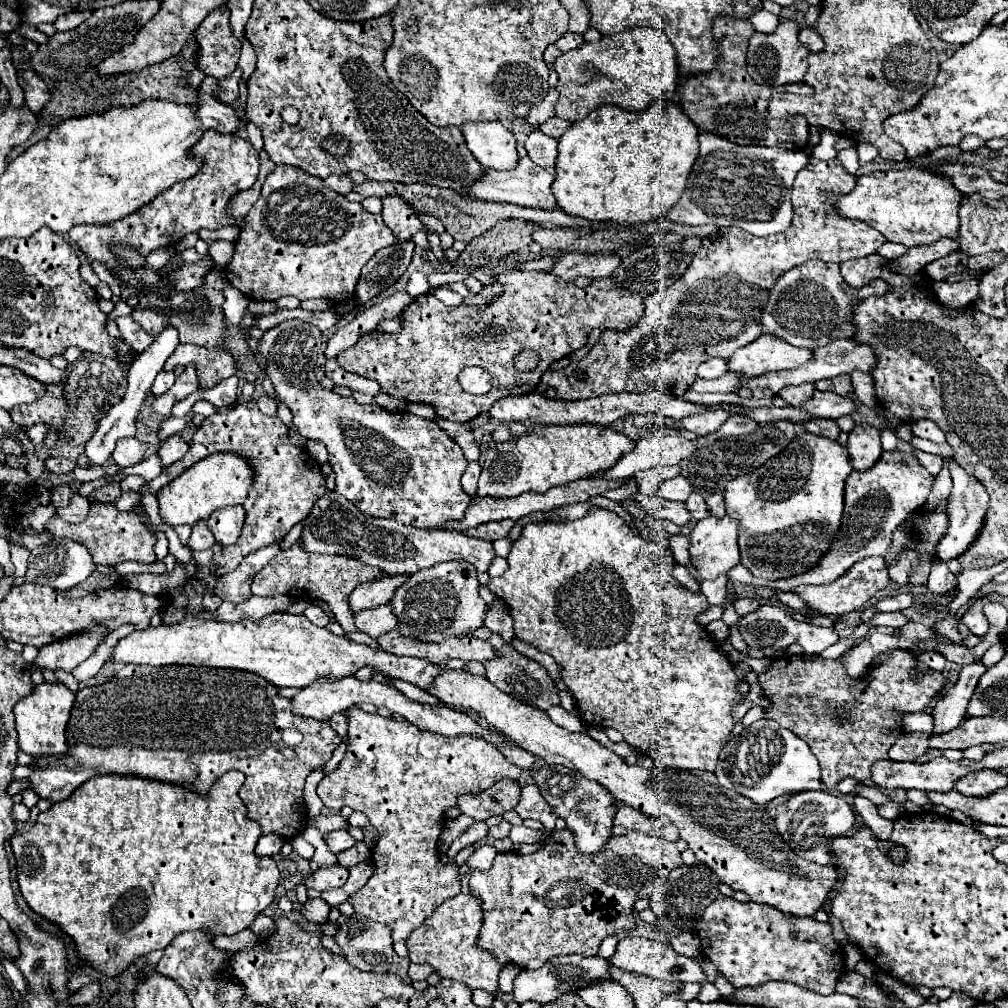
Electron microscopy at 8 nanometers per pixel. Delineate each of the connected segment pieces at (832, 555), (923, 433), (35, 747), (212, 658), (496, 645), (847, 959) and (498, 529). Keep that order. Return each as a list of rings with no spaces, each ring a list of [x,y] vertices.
[[[884,451],[882,457],[870,469],[852,471],[846,479],[844,523],[840,527],[836,543],[832,543],[832,549],[826,551],[824,559],[820,559],[820,563],[812,571],[796,575],[792,579],[782,579],[782,583],[768,583],[764,587],[756,587],[756,597],[772,599],[776,591],[794,591],[798,585],[830,583],[860,559],[874,555],[886,557],[892,545],[894,529],[908,521],[914,515],[914,511],[926,503],[932,483],[934,475],[930,475],[922,465],[918,465],[912,453],[902,451]]]
[[[922,419],[922,421],[912,423],[912,433],[914,433],[916,437],[930,439],[932,443],[938,443],[938,445],[946,443],[946,435],[944,435],[944,431],[942,431],[934,421],[930,421],[930,419]]]
[[[48,681],[36,685],[30,695],[20,699],[14,705],[20,749],[30,753],[32,757],[64,753],[64,749],[68,749],[64,731],[66,731],[66,723],[70,719],[72,703],[74,703],[74,693],[64,683],[48,683]]]
[[[268,615],[264,621],[240,619],[234,622],[185,617],[174,625],[148,627],[144,631],[134,631],[120,639],[114,647],[110,663],[144,663],[144,665],[206,665],[206,667],[228,667],[244,669],[262,675],[276,687],[306,687],[312,679],[320,675],[330,675],[340,679],[344,675],[356,673],[360,667],[370,665],[374,671],[386,673],[396,679],[428,689],[432,679],[442,671],[442,667],[416,657],[398,657],[392,653],[370,649],[348,641],[346,637],[332,635],[326,627],[316,627],[304,615]]]
[[[488,627],[472,629],[472,631],[470,631],[470,637],[478,637],[478,639],[488,641],[488,643],[492,645],[496,657],[484,661],[484,669],[486,669],[488,681],[494,683],[500,691],[504,691],[504,693],[508,693],[508,695],[512,695],[512,697],[516,697],[516,699],[532,705],[532,707],[544,709],[544,711],[546,711],[548,707],[552,707],[552,705],[560,705],[558,689],[554,689],[554,683],[552,683],[548,671],[546,671],[540,663],[536,663],[536,661],[524,657],[522,653],[518,653],[508,641],[502,639],[502,635],[490,631]]]
[[[848,943],[848,945],[844,947],[844,963],[846,963],[846,969],[852,971],[854,965],[856,965],[860,959],[862,959],[862,955],[860,955],[858,947],[852,945],[852,943]]]
[[[504,519],[500,523],[484,523],[484,525],[476,527],[476,529],[464,531],[464,533],[472,535],[472,537],[478,537],[478,539],[486,539],[486,541],[496,541],[496,539],[508,537],[512,527],[514,527],[514,521],[512,519]]]

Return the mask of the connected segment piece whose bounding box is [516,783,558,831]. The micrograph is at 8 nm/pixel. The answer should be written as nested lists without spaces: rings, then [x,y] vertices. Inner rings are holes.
[[[534,783],[522,787],[522,799],[516,805],[516,811],[522,813],[522,819],[538,819],[538,821],[542,821],[542,825],[548,831],[554,829],[554,821],[558,819],[558,815],[548,807],[544,797],[540,795],[540,789]]]

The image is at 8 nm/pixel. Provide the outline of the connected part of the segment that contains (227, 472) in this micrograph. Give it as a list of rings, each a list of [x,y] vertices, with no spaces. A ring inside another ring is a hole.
[[[212,453],[210,457],[188,467],[180,477],[158,491],[160,515],[170,525],[194,525],[200,519],[208,519],[212,511],[226,505],[242,505],[254,483],[254,469],[244,455],[238,453]]]

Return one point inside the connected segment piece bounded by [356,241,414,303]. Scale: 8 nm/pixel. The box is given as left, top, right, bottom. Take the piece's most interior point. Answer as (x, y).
(388, 264)

